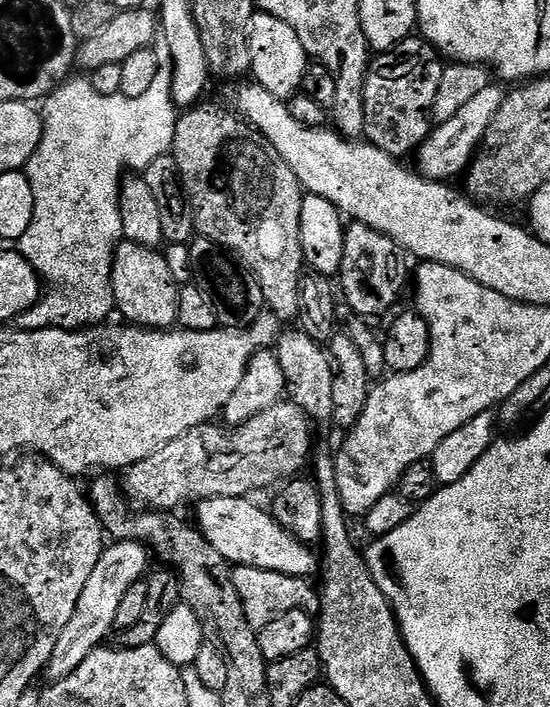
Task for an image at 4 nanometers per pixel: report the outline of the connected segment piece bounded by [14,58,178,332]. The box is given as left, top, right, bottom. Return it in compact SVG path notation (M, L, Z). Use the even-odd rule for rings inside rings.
M161 59L158 70L154 74L154 83L151 84L150 90L146 90L146 94L141 94L139 98L126 98L119 94L103 96L94 90L92 84L87 79L72 79L73 78L65 79L59 87L49 92L46 99L43 101L43 132L41 134L40 143L37 145L36 149L33 150L33 154L29 157L26 165L26 175L33 198L32 221L26 232L22 234L22 238L18 241L18 251L20 255L28 260L30 266L36 272L36 275L46 285L42 295L36 301L36 304L30 306L30 310L26 310L21 316L17 316L14 321L17 329L26 332L46 330L47 328L61 328L67 332L74 332L82 328L103 325L105 321L107 321L104 319L110 314L113 315L116 303L114 302L114 294L112 293L112 253L115 252L117 243L122 236L120 231L120 185L122 183L122 177L129 170L143 170L150 167L159 156L169 155L172 151L172 143L174 142L178 107L176 108L175 102L172 101L172 99L174 99L172 90L172 63L170 63L168 59Z

